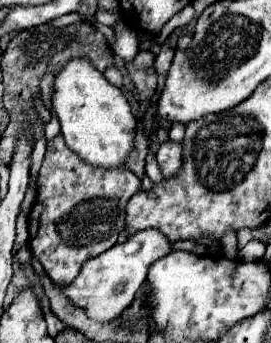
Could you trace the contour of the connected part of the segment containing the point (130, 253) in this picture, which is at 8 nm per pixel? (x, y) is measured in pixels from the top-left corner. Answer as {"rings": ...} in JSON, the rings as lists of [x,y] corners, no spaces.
{"rings":[[[141,230],[129,236],[123,244],[109,248],[103,256],[87,260],[73,284],[63,288],[63,294],[75,304],[87,310],[87,316],[97,322],[115,320],[123,308],[127,308],[137,296],[143,280],[147,278],[147,268],[151,262],[159,260],[171,250],[171,242],[159,230]]]}

